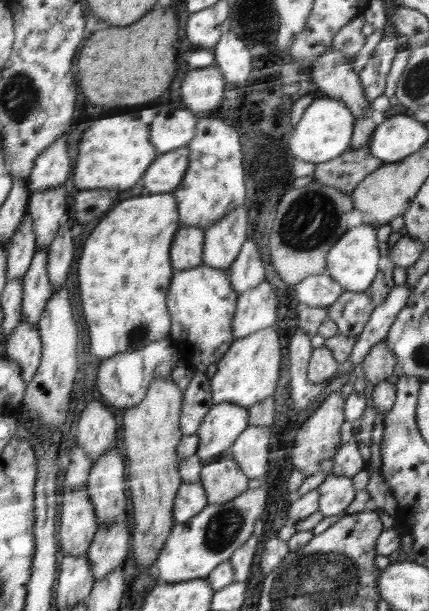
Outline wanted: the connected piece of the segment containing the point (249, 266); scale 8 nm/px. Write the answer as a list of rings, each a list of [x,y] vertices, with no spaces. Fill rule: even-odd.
[[[252,240],[244,243],[239,257],[227,273],[231,276],[232,287],[238,293],[253,289],[265,279],[265,267],[261,261],[261,253],[257,251],[257,245]]]

